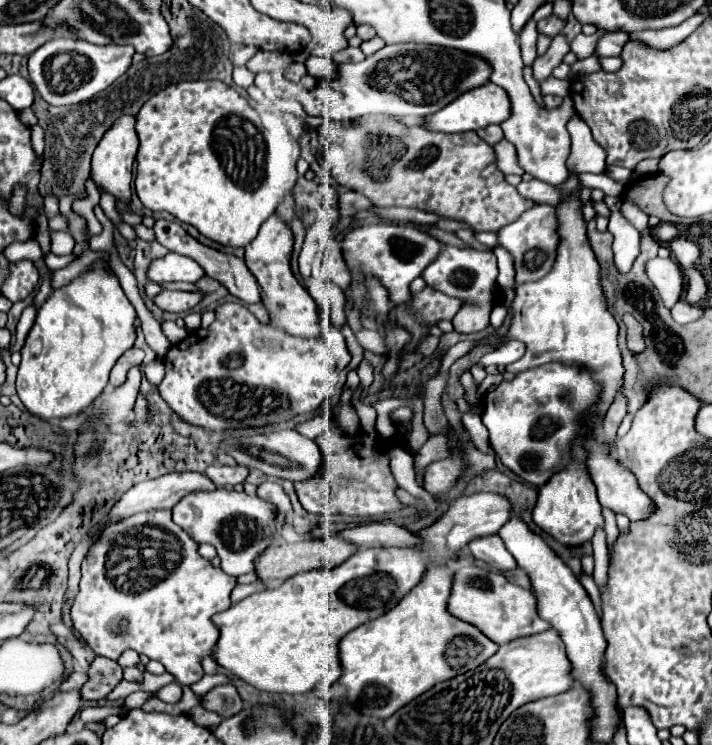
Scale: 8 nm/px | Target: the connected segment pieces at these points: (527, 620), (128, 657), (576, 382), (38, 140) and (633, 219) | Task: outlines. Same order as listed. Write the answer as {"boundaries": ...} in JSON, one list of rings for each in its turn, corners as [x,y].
{"boundaries":[[[[474,564],[460,566],[452,576],[452,594],[448,600],[448,612],[458,620],[476,626],[496,644],[506,644],[510,640],[532,636],[548,630],[548,624],[536,616],[536,598],[530,590],[512,584],[502,574],[496,574]]],[[[128,649],[122,653],[117,662],[122,667],[136,667],[140,662],[140,656],[136,651]]],[[[558,362],[520,372],[512,382],[502,382],[496,390],[484,396],[484,406],[482,406],[482,422],[490,432],[490,444],[496,456],[502,460],[506,468],[516,472],[526,482],[534,486],[542,486],[552,476],[552,472],[560,470],[568,462],[570,442],[580,430],[578,418],[582,410],[596,404],[598,390],[600,390],[598,384],[590,378],[586,370],[580,370],[576,366],[564,366]]],[[[38,124],[31,127],[31,143],[38,157],[40,157],[44,152],[45,147],[44,133],[45,132],[43,128]]],[[[626,200],[622,202],[622,214],[628,218],[628,222],[634,226],[634,228],[638,228],[640,232],[642,230],[646,230],[646,228],[650,228],[648,226],[648,216],[644,214],[644,212],[640,212],[634,204],[628,204]]]]}

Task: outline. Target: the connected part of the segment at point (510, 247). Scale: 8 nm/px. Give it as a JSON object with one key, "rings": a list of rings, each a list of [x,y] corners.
{"rings":[[[540,204],[528,212],[524,212],[516,222],[500,228],[498,232],[498,244],[506,248],[514,258],[514,270],[516,270],[516,284],[526,284],[532,280],[540,280],[548,274],[556,260],[556,246],[558,246],[558,234],[556,234],[556,210],[550,204]]]}

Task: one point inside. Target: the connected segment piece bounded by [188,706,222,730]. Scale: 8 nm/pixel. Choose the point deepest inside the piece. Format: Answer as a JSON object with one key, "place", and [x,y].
{"place":[209,720]}

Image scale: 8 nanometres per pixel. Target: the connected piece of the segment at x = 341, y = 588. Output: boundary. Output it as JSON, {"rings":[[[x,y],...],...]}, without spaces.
{"rings":[[[480,492],[470,496],[460,496],[450,502],[448,510],[428,528],[416,532],[420,544],[412,548],[366,548],[352,554],[340,566],[326,570],[314,568],[308,572],[294,574],[292,578],[284,580],[280,588],[264,590],[260,594],[252,594],[242,602],[230,606],[226,612],[212,616],[212,622],[218,626],[220,638],[214,646],[212,658],[214,662],[236,676],[238,680],[262,690],[262,692],[278,692],[278,694],[302,694],[312,690],[318,682],[328,680],[328,686],[334,684],[340,674],[340,660],[338,660],[338,642],[344,634],[354,630],[356,626],[364,624],[366,620],[374,620],[394,608],[402,596],[406,596],[420,580],[424,578],[428,564],[446,566],[456,560],[456,556],[466,552],[466,546],[482,536],[496,534],[500,526],[508,520],[512,512],[512,504],[508,498],[492,492]]]}

